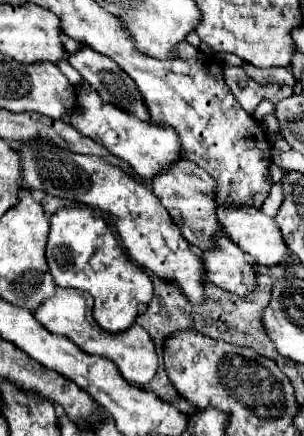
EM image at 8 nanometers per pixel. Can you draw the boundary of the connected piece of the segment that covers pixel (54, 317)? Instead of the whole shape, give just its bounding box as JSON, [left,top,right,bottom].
[34,286,158,386]

